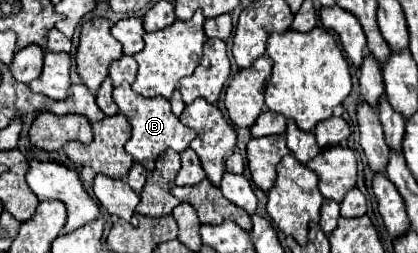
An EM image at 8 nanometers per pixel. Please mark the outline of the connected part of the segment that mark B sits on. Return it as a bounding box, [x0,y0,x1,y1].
[113,83,197,171]

